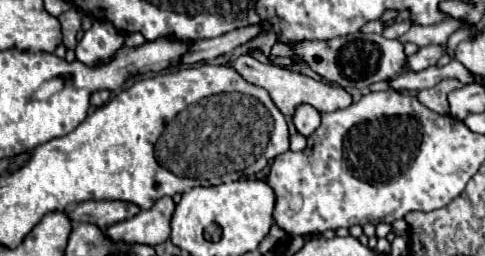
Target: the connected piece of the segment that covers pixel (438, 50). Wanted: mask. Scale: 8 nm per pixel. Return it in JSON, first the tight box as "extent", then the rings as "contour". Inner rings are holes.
{"extent":[408,43,448,71],"contour":[[[446,43],[444,45],[426,45],[426,47],[420,47],[418,53],[408,59],[408,67],[420,71],[420,69],[426,69],[430,65],[436,65],[436,61],[440,57],[444,57],[446,51],[448,51]]]}

